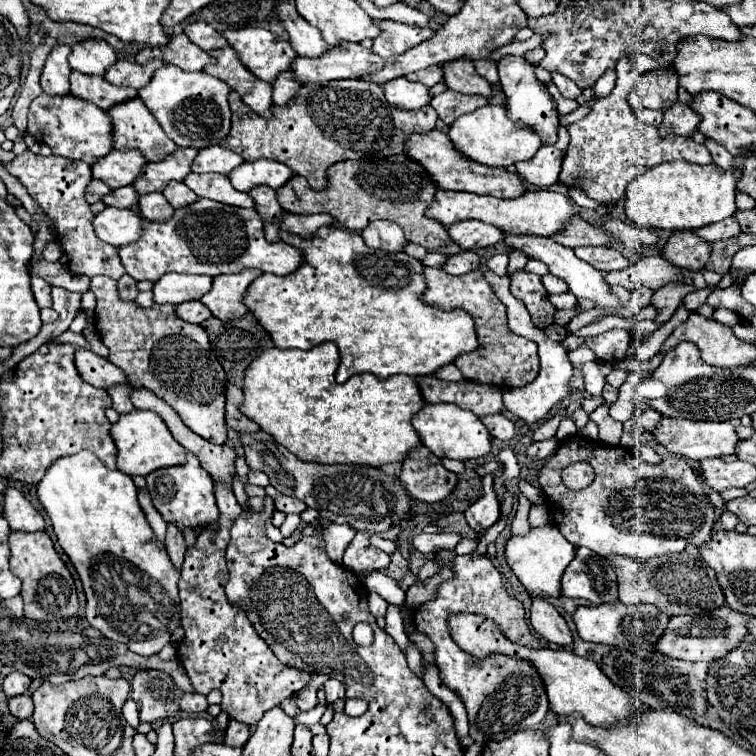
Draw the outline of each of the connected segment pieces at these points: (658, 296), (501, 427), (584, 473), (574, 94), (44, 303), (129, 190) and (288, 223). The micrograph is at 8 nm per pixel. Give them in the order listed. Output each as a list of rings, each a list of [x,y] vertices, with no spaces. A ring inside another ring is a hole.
[[[665,285],[659,291],[655,291],[653,293],[653,305],[659,309],[657,321],[665,323],[675,313],[675,309],[679,307],[683,295],[687,295],[693,289],[695,287],[689,287],[689,285]]]
[[[487,415],[487,417],[481,417],[481,421],[489,429],[489,433],[493,437],[497,437],[497,439],[509,441],[509,439],[515,439],[517,437],[515,425],[507,417],[503,417],[503,415]]]
[[[573,463],[565,469],[565,485],[569,489],[583,489],[593,481],[593,469],[587,463]]]
[[[553,73],[553,83],[557,85],[557,89],[561,91],[561,95],[563,97],[567,97],[567,99],[577,99],[579,95],[581,95],[581,87],[577,87],[571,79],[567,79],[567,77],[563,77],[563,75],[559,75],[559,73]]]
[[[33,275],[31,287],[33,287],[33,293],[35,293],[37,305],[39,305],[41,309],[43,309],[43,307],[51,307],[51,287],[49,287],[49,283],[47,283],[43,277]]]
[[[127,185],[127,187],[115,189],[115,191],[111,191],[109,195],[105,195],[103,203],[105,203],[105,205],[111,205],[111,207],[123,209],[123,207],[133,207],[133,205],[137,205],[137,203],[139,203],[139,197],[141,197],[141,195],[135,191],[135,187],[133,187],[133,185]]]
[[[285,213],[281,229],[287,231],[287,233],[295,233],[299,237],[313,237],[319,227],[331,225],[333,221],[335,219],[331,215],[327,215],[327,213],[319,213],[319,215],[293,215],[293,213]]]

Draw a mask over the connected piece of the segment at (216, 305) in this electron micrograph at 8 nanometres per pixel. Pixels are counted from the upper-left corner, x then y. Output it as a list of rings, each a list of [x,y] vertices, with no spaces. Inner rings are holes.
[[[247,269],[241,273],[229,273],[229,275],[219,275],[213,281],[213,287],[209,293],[201,297],[201,301],[209,307],[213,317],[221,321],[231,321],[239,319],[249,313],[247,305],[243,303],[245,293],[249,285],[259,277],[261,273],[255,269]]]

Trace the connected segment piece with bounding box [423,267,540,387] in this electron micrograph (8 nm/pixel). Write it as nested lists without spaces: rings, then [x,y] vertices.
[[[425,267],[423,275],[427,279],[427,291],[423,295],[425,303],[439,305],[441,309],[447,311],[465,309],[475,319],[479,349],[475,353],[459,355],[459,359],[455,359],[455,365],[461,369],[465,379],[485,383],[485,385],[495,385],[495,387],[525,387],[531,381],[535,381],[540,369],[538,346],[535,341],[519,337],[507,327],[505,307],[497,299],[493,287],[487,283],[481,271],[471,271],[455,277],[443,269]]]

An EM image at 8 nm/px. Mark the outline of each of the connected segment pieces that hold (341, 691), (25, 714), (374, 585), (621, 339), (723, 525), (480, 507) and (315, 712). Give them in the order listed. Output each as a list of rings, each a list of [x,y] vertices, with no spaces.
[[[329,679],[325,683],[325,693],[327,693],[327,701],[329,703],[335,703],[337,699],[345,699],[345,687],[337,679]]]
[[[25,693],[25,695],[15,695],[15,697],[9,697],[9,711],[17,717],[17,719],[29,719],[31,713],[33,713],[33,701],[31,697]]]
[[[373,571],[373,573],[367,573],[363,577],[363,583],[367,587],[367,591],[373,591],[373,593],[379,593],[385,601],[397,605],[397,607],[403,607],[403,601],[405,601],[405,591],[397,585],[397,581],[389,579],[387,575],[383,575],[381,571]]]
[[[613,329],[607,333],[601,333],[597,337],[587,337],[585,345],[595,351],[599,361],[605,363],[617,363],[627,357],[627,349],[631,343],[631,333],[623,329]]]
[[[723,511],[721,519],[719,519],[719,529],[723,531],[735,531],[735,533],[747,533],[747,527],[729,511]]]
[[[487,474],[482,478],[483,497],[473,501],[465,509],[465,519],[471,529],[477,533],[483,529],[489,529],[493,523],[499,521],[499,499],[493,491],[493,475]]]
[[[317,705],[315,709],[305,711],[305,713],[297,715],[297,717],[295,717],[295,723],[307,723],[307,725],[315,725],[315,723],[319,723],[319,719],[321,719],[323,711],[325,711],[325,705]]]

